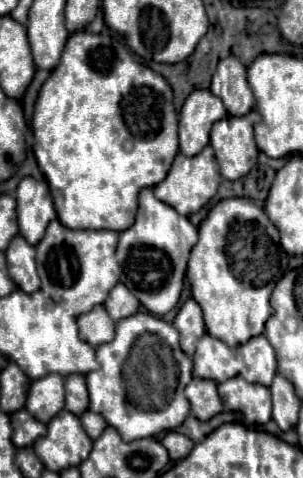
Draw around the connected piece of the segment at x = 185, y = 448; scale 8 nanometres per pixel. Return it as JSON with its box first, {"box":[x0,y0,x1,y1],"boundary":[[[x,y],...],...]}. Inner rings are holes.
{"box":[161,432,193,460],"boundary":[[[167,432],[165,438],[161,440],[161,444],[167,448],[171,460],[185,458],[191,452],[191,448],[193,448],[193,442],[187,436],[179,434],[179,432]]]}

